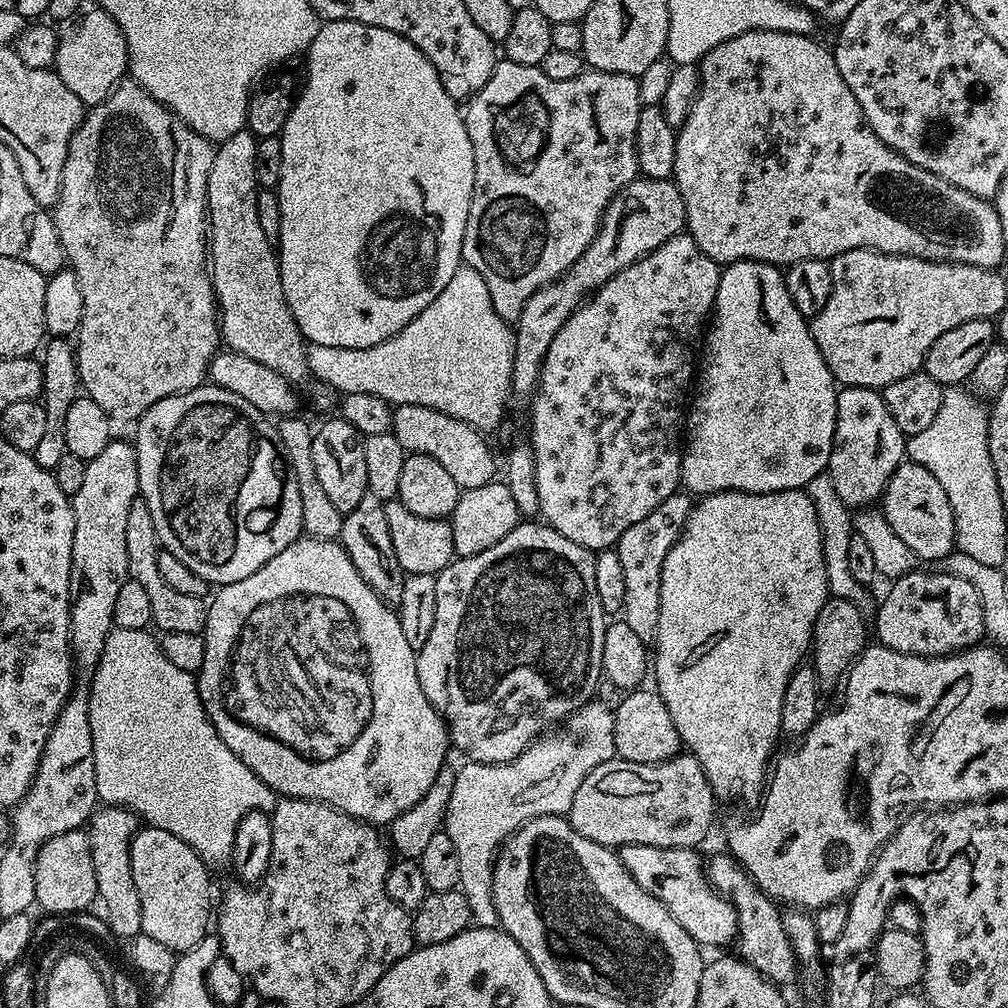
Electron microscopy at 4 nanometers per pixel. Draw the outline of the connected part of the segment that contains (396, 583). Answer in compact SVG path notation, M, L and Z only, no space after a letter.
M369 492L344 517L344 525L338 537L338 543L354 562L358 574L379 593L386 602L399 601L404 585L405 573L394 554L394 542L390 542L390 526L386 523L385 501L374 498Z

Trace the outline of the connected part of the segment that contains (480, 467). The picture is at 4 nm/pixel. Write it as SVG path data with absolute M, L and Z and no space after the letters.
M398 404L392 413L390 430L398 438L398 442L402 442L405 453L417 452L435 458L462 490L486 486L497 479L498 460L492 457L492 452L484 441L487 440L485 433L458 418L450 418L450 414L442 414L430 406Z

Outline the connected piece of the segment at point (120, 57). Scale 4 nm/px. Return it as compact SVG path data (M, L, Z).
M95 6L89 7L72 26L73 28L68 33L63 33L60 36L60 45L56 51L54 71L58 74L58 78L62 78L62 82L66 82L68 89L85 106L101 104L112 93L112 89L121 80L125 79L126 73L128 72L128 47L126 46L126 38L122 34L122 30L118 30L118 24L114 22L114 18L110 18L101 8Z

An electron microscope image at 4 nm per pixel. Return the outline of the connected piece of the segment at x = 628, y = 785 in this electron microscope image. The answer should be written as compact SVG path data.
M677 754L661 764L639 764L613 758L599 764L578 786L574 794L572 809L566 813L567 819L586 838L599 844L607 844L619 850L625 844L638 846L658 846L659 848L696 848L708 836L712 819L716 816L718 801L696 756Z

